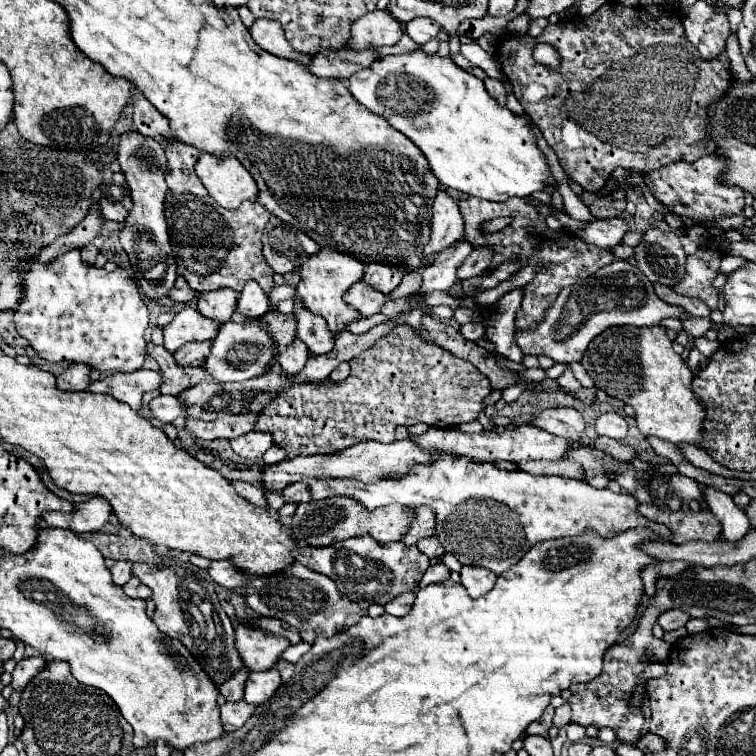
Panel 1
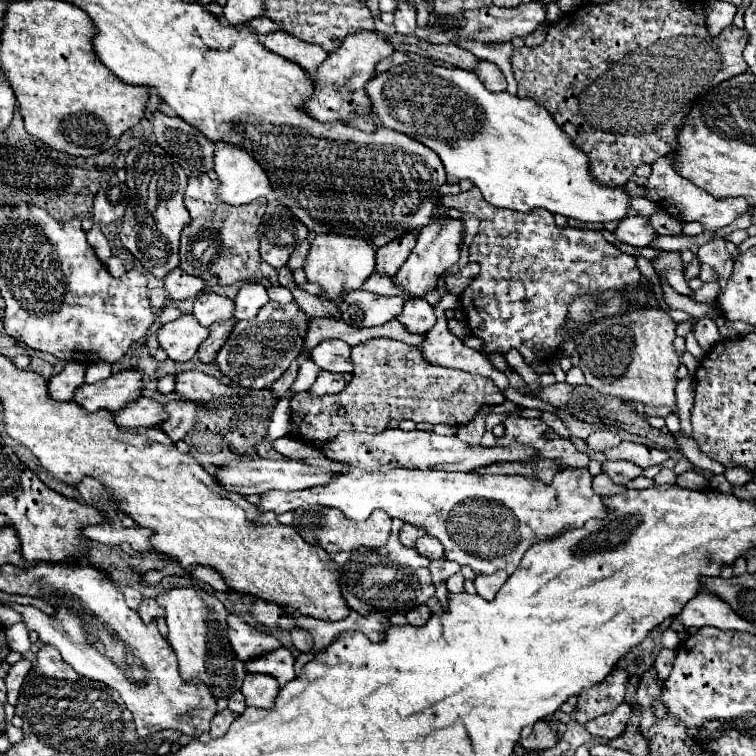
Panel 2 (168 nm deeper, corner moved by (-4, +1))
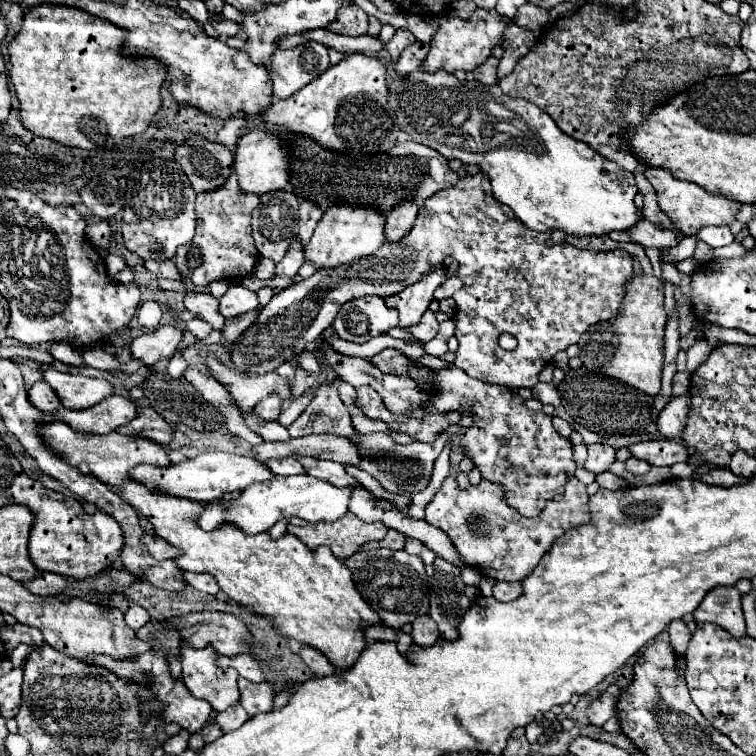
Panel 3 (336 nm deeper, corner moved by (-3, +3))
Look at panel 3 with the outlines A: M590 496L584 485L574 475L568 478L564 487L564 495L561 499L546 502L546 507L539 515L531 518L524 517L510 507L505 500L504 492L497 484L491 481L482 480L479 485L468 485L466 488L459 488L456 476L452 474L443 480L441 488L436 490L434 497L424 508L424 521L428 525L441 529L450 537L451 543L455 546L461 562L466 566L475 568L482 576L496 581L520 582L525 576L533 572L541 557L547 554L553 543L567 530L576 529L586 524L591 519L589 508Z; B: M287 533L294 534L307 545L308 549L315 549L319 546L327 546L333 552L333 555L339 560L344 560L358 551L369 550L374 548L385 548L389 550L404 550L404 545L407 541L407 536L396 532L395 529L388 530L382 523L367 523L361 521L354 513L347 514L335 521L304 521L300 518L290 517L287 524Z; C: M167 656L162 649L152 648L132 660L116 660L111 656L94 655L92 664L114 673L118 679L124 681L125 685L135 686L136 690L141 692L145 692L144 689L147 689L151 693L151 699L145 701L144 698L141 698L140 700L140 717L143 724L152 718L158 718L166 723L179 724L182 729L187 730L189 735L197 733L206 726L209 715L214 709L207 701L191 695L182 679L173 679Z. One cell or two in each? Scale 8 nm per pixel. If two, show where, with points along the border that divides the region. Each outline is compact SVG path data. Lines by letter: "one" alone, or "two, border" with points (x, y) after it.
A: one
B: two, border (388, 530), (383, 538), (366, 542), (360, 548)
C: one

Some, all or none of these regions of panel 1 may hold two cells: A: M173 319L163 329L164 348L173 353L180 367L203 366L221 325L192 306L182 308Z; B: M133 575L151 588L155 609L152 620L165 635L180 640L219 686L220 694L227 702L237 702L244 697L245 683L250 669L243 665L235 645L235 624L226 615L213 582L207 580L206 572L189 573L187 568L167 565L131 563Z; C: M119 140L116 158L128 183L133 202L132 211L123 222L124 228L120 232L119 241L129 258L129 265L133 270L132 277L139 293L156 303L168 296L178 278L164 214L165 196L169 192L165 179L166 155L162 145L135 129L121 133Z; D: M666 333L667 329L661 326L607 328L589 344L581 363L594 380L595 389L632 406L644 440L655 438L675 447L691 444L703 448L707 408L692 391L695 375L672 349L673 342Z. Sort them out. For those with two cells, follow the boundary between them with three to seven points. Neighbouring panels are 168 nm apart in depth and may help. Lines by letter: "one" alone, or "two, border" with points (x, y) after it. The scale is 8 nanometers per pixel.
A: two, border (210, 343), (186, 342), (172, 352)
B: two, border (242, 665), (230, 676), (219, 687)
C: one
D: one

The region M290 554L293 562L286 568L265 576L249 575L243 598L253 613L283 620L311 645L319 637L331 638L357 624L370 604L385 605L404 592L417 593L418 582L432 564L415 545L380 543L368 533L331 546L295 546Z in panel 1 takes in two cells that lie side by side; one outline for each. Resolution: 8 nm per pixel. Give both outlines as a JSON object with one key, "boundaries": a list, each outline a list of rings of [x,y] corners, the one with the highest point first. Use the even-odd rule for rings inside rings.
{"boundaries":[[[[368,533],[337,541],[331,546],[295,546],[290,554],[293,561],[331,578],[340,594],[349,596],[363,610],[373,603],[385,605],[404,592],[417,593],[418,582],[432,564],[415,545],[408,546],[404,541],[380,543]]],[[[293,561],[286,568],[265,576],[249,575],[243,598],[248,609],[259,617],[277,618],[296,628],[301,640],[314,645],[319,637],[328,637],[357,624],[366,614],[358,603],[338,591],[336,583],[325,574],[314,572]]]]}

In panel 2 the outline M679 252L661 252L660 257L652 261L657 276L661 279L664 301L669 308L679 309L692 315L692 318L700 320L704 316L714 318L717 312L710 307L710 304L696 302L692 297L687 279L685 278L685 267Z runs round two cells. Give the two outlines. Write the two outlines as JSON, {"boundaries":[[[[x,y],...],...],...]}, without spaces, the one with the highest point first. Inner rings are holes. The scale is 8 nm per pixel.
{"boundaries":[[[[661,252],[660,257],[652,261],[654,270],[661,280],[667,281],[670,287],[683,296],[692,296],[687,279],[685,278],[685,267],[679,252]]],[[[661,280],[661,284],[662,293],[664,293],[663,300],[668,304],[669,308],[673,310],[679,309],[680,312],[686,312],[697,320],[700,320],[704,316],[709,316],[710,318],[716,317],[717,312],[710,307],[710,304],[699,303],[692,296],[683,296],[680,293],[676,293],[665,280]]]]}

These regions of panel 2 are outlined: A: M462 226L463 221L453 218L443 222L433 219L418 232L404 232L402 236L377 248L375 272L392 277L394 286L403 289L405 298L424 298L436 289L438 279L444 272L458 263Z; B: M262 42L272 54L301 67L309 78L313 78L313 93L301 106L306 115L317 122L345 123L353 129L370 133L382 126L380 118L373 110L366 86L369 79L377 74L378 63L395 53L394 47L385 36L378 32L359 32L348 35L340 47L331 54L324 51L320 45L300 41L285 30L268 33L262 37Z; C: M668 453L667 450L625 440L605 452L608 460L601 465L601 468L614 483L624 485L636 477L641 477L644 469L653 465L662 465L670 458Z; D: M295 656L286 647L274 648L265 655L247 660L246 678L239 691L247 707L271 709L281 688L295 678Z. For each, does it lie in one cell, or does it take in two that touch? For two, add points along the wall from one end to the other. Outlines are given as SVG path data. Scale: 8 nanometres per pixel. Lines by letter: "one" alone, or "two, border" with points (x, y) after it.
A: two, border (418, 232), (416, 242), (411, 251), (392, 277)
B: two, border (329, 54), (315, 71), (313, 77)
C: two, border (608, 460), (627, 460), (644, 468)
D: two, border (247, 674), (262, 673), (271, 675), (281, 687)

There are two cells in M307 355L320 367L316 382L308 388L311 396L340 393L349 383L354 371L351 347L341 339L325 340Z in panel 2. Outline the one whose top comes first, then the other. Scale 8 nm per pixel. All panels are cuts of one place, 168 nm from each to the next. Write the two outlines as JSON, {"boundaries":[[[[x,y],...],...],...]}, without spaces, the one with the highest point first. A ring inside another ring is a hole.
{"boundaries":[[[[341,339],[325,340],[307,355],[320,367],[339,375],[352,375],[354,362],[351,359],[351,347]]],[[[320,370],[316,382],[308,388],[308,394],[311,396],[323,396],[327,394],[340,393],[349,383],[350,375],[339,375],[331,371]]]]}

